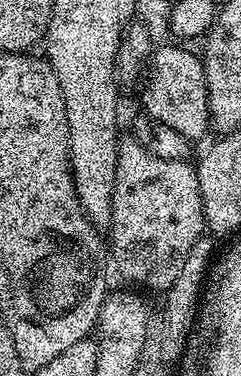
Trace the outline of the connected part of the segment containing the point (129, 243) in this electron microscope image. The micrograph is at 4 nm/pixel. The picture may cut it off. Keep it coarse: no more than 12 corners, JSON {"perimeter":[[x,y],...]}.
{"perimeter":[[119,145],[109,256],[148,293],[204,232],[186,160]]}

